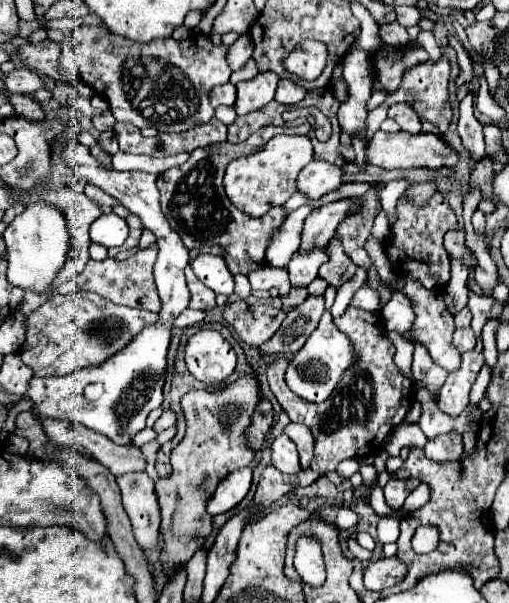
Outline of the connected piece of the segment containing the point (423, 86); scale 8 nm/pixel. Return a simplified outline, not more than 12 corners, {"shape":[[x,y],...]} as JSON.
{"shape":[[425,62],[405,72],[405,84],[367,114],[367,136],[387,108],[411,100],[421,120],[449,128],[449,62]]}

